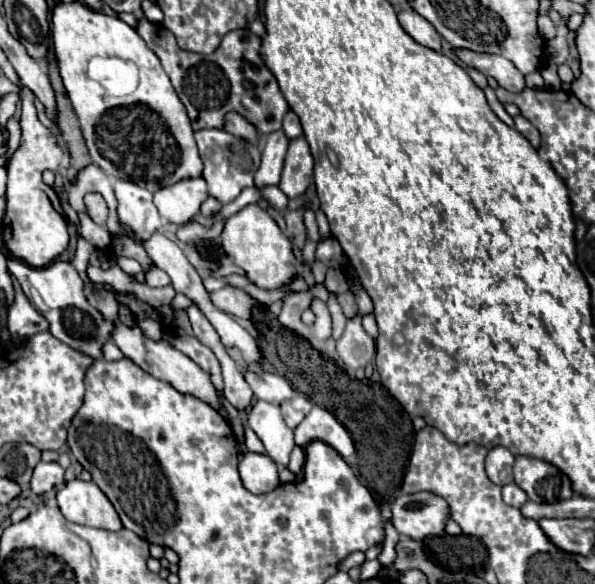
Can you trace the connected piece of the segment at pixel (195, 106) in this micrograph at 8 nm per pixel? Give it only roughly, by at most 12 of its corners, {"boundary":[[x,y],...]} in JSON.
{"boundary":[[163,25],[137,33],[159,57],[193,131],[229,111],[263,135],[289,105],[249,29],[209,55]]}

